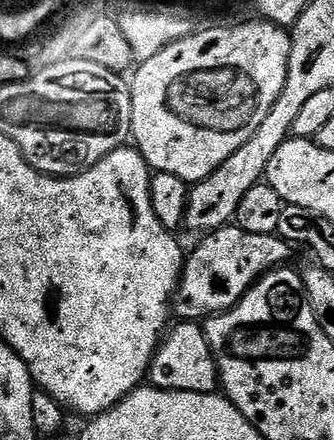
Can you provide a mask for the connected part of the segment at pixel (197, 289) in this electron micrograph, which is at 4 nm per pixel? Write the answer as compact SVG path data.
M233 223L224 225L221 229L214 230L213 233L205 234L199 241L202 242L191 253L189 250L185 258L178 288L172 298L172 313L173 316L174 313L178 316L179 322L202 323L211 315L227 313L265 273L269 273L275 267L285 266L292 252L291 246L275 234L252 235Z

